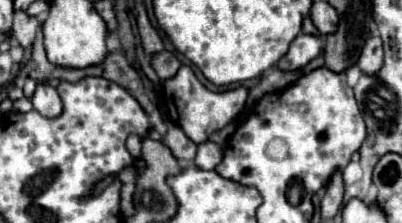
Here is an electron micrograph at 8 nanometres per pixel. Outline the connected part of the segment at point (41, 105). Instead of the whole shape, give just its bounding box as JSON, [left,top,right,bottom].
[31,82,63,118]

